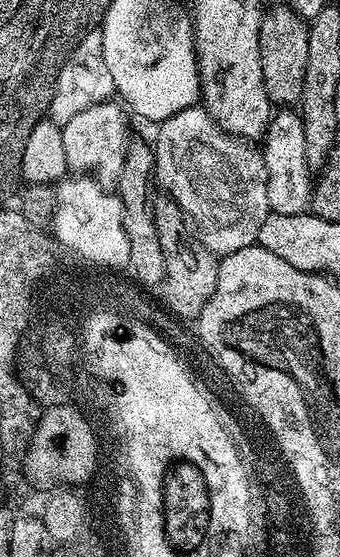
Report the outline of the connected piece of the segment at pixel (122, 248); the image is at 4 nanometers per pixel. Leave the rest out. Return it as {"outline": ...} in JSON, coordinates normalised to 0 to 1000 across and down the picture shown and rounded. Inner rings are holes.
{"outline":[[[218,312],[182,325],[191,336],[182,338],[182,375],[171,391],[171,418],[179,418],[182,431],[329,485],[368,483],[382,472],[382,443],[365,406],[359,354],[291,330],[265,312]]]}

